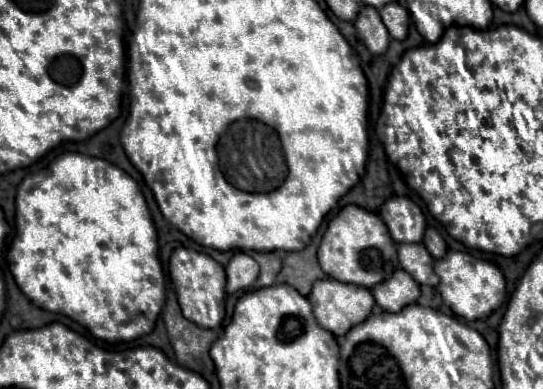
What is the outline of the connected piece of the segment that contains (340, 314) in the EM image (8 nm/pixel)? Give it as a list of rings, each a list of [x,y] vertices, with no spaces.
[[[320,279],[320,281],[316,281],[316,287],[312,287],[312,293],[308,295],[308,299],[312,303],[314,317],[316,317],[318,325],[322,329],[334,333],[336,337],[346,335],[346,331],[350,331],[350,327],[362,323],[362,319],[366,319],[372,313],[372,307],[374,307],[374,297],[372,297],[370,289],[340,283],[336,279]]]

